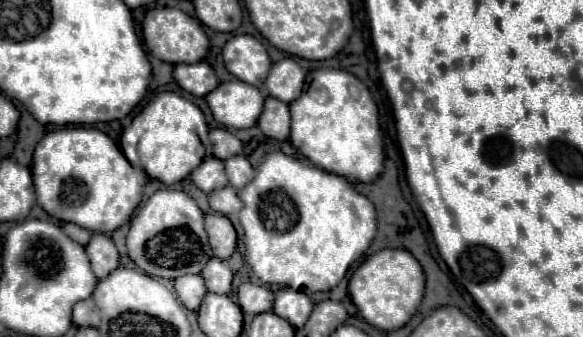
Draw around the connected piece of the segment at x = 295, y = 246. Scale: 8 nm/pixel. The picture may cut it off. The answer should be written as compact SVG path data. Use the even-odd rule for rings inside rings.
M282 151L264 157L254 181L240 189L238 197L244 201L244 209L240 211L240 225L246 233L244 259L264 283L288 285L296 291L330 291L344 279L348 267L364 255L376 235L374 205L356 193L344 177L326 173L306 159L296 159Z

